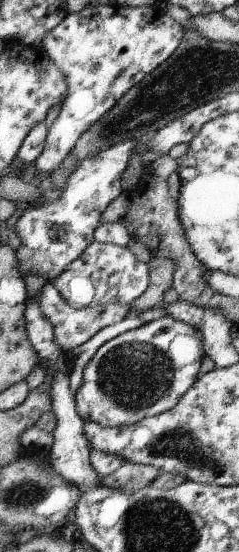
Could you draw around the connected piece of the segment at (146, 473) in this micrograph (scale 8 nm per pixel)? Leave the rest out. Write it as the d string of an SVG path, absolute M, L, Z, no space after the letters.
M123 461L113 474L106 477L99 476L100 483L108 486L119 486L122 489L127 480L131 480L131 491L140 491L148 487L160 476L161 469L151 465L140 465L131 461Z

